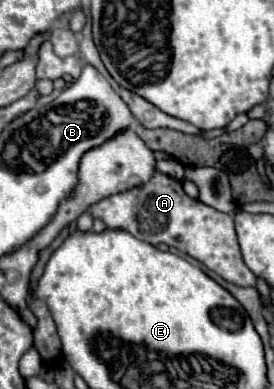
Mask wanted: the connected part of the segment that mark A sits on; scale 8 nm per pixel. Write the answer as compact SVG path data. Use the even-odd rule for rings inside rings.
M154 173L148 185L98 201L90 207L90 213L94 219L102 219L106 229L128 231L136 239L146 241L150 245L164 243L168 247L176 247L178 251L198 259L210 271L214 271L230 283L244 287L256 285L256 275L246 267L242 259L232 215L220 213L210 205L204 205L202 201L188 197L182 189L182 183L164 173Z

